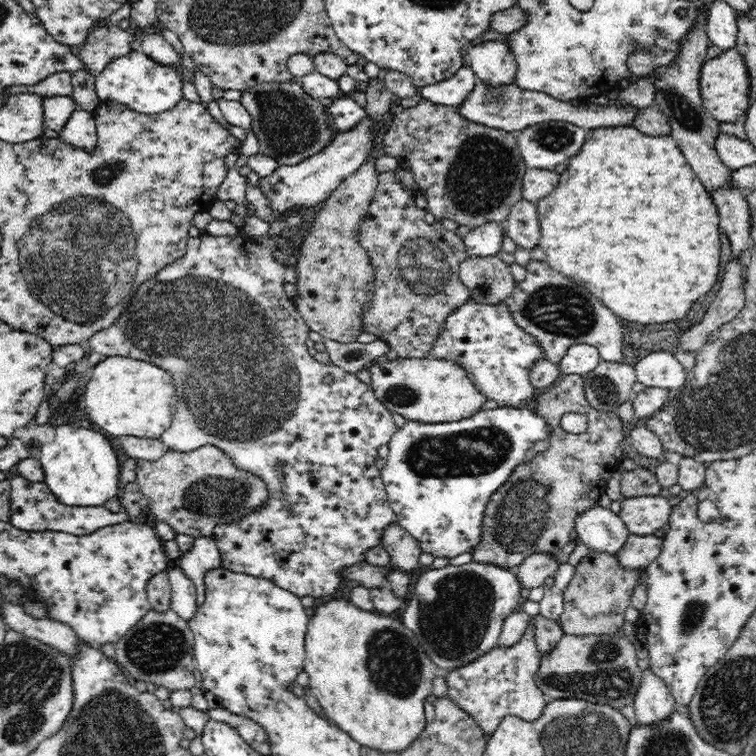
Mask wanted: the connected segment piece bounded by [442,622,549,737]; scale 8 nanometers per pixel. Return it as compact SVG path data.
M530 622L526 632L514 646L496 646L466 666L443 671L448 683L447 696L476 719L488 737L506 715L519 716L527 721L536 720L549 700L533 680L541 654L534 638L533 622Z

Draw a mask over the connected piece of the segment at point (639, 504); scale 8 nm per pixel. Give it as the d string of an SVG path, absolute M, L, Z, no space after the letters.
M664 494L625 498L621 507L619 518L623 520L630 534L637 535L661 532L673 509Z

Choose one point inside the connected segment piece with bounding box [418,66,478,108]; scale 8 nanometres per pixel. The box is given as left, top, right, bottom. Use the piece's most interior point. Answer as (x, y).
(451, 93)

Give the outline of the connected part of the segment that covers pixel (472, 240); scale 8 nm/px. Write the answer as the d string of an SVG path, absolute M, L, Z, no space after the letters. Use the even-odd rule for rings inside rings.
M490 221L473 228L464 236L464 244L470 257L494 256L502 248L504 229L501 223Z

